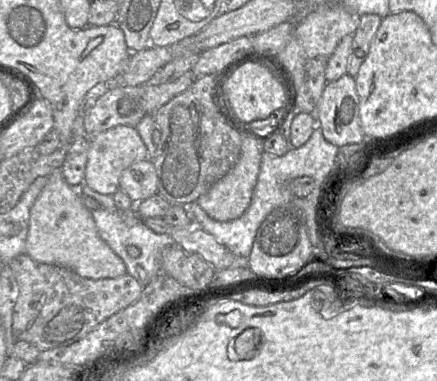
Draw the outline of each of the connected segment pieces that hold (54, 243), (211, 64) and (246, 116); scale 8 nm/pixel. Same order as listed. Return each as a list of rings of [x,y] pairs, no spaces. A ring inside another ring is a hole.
[[[61,167],[55,169],[30,210],[25,253],[46,264],[68,268],[89,279],[118,278],[127,274],[124,261],[99,236],[92,213],[70,186]]]
[[[241,37],[203,52],[191,70],[194,77],[213,75],[232,59],[252,48],[252,37]]]
[[[252,63],[235,70],[221,90],[232,115],[242,121],[265,119],[284,102],[278,82],[261,66]]]

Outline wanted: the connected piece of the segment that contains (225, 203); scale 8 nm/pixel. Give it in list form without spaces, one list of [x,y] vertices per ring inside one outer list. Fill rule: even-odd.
[[[242,135],[239,158],[233,167],[211,188],[197,198],[200,207],[214,220],[230,221],[240,217],[249,206],[260,171],[263,142],[251,135]]]

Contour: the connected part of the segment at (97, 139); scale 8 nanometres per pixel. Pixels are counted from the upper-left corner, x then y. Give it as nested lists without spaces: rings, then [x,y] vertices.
[[[117,125],[89,137],[90,148],[83,183],[100,194],[113,196],[120,189],[119,182],[122,172],[133,163],[148,158],[147,147],[133,126]]]

